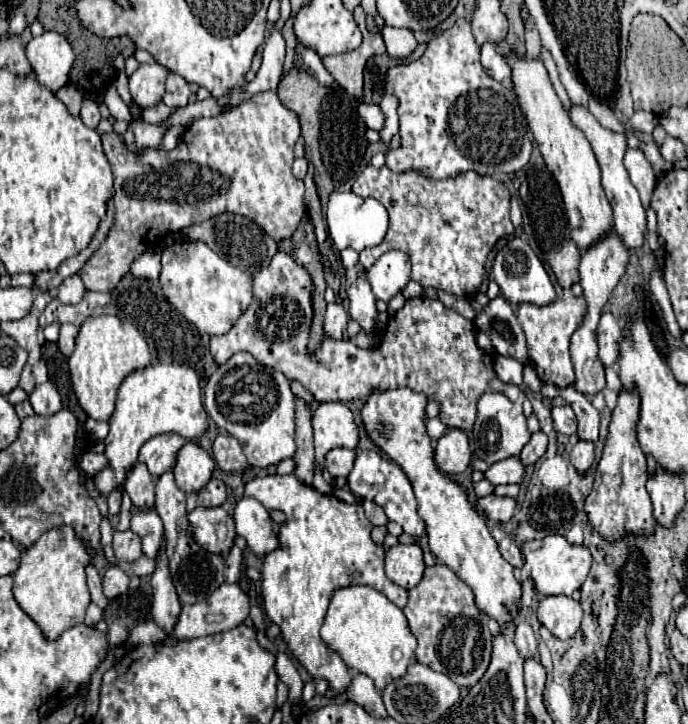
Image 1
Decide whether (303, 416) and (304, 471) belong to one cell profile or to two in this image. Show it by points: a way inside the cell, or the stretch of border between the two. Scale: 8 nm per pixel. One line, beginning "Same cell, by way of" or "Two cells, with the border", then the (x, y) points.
Same cell, by way of (307, 444)

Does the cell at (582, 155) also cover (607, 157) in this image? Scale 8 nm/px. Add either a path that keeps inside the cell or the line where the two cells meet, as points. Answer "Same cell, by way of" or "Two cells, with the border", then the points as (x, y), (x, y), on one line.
Two cells, with the border (569, 113), (572, 123), (582, 131), (588, 143), (592, 146), (592, 151), (594, 151), (600, 166), (602, 187), (613, 209), (614, 231)

